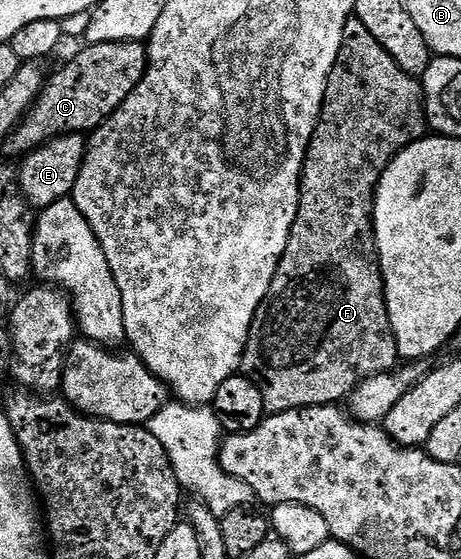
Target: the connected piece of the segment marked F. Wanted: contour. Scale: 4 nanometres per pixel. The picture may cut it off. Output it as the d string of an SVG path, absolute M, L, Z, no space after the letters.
M357 16L350 17L347 27L343 27L343 43L339 47L339 59L331 71L325 88L325 98L321 104L321 119L315 127L305 156L305 166L301 172L301 205L297 208L297 218L291 227L287 247L279 259L275 279L263 303L255 311L255 319L251 323L251 331L245 344L245 353L241 356L240 372L250 377L259 387L266 414L286 413L292 409L306 409L312 405L344 402L360 381L398 368L397 344L387 315L385 290L381 283L381 266L377 264L377 250L373 243L373 195L377 191L381 172L387 168L389 162L408 145L421 140L426 133L425 93L421 90L420 80L414 74L403 71L397 66L395 59L391 59L389 52L367 31L367 27L363 27L363 23Z

